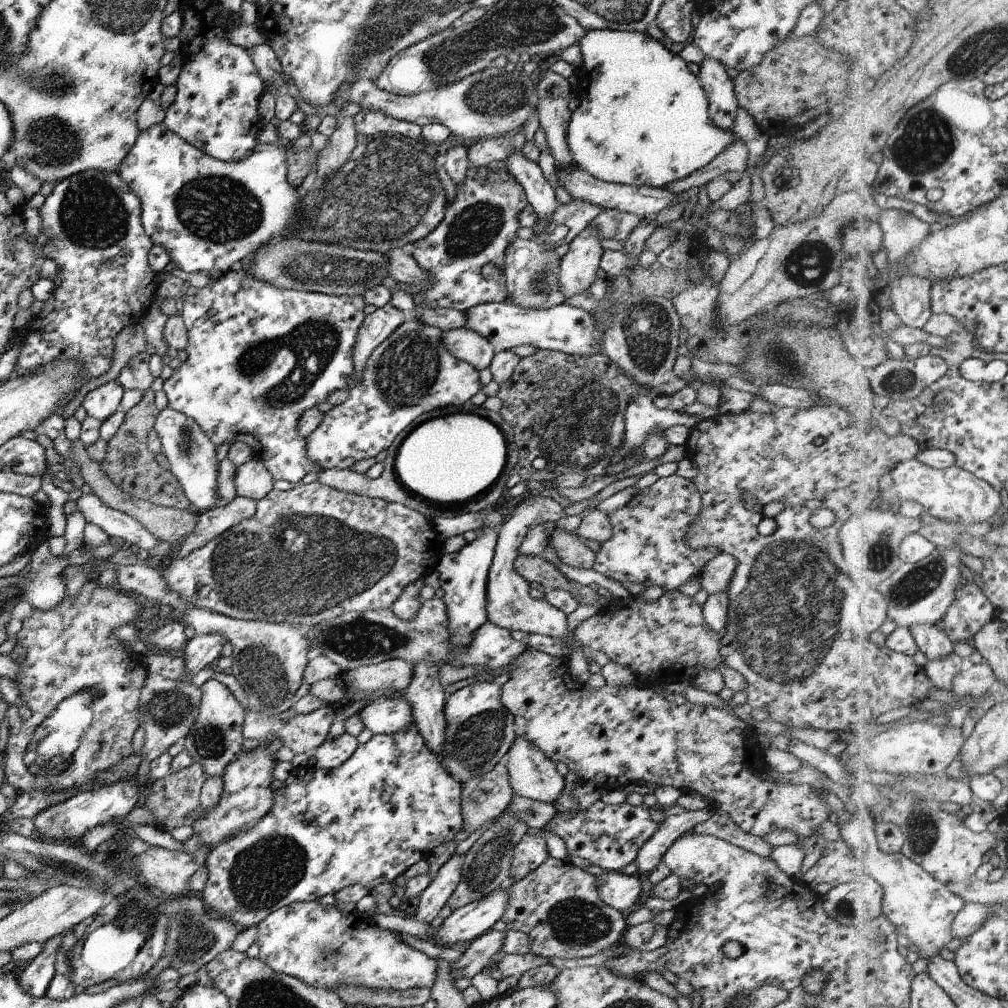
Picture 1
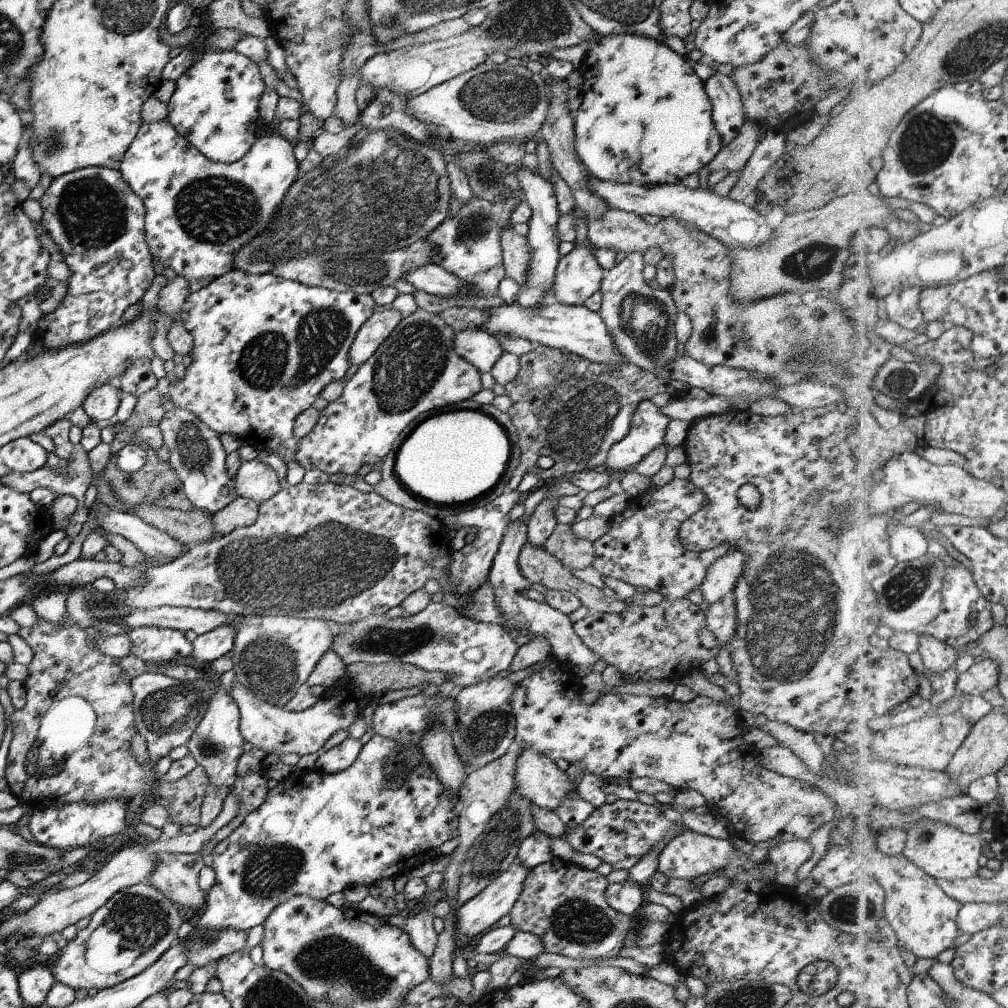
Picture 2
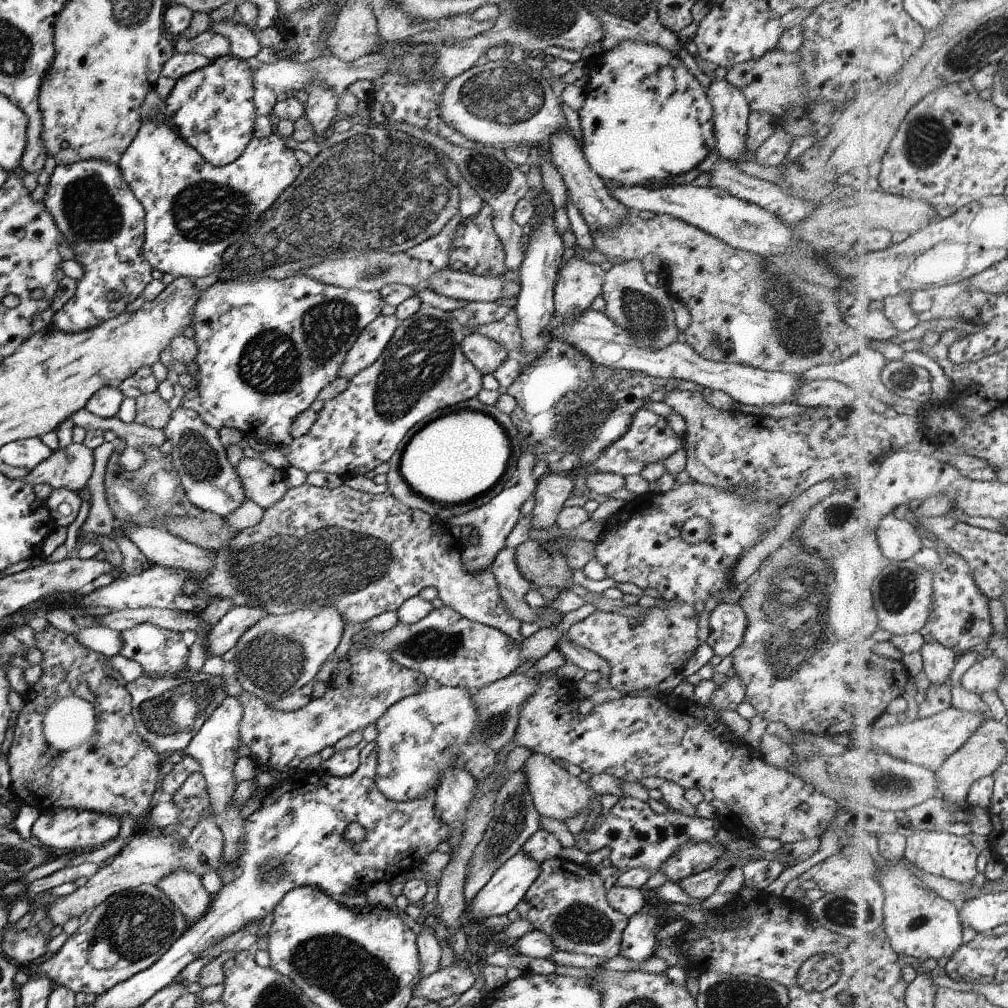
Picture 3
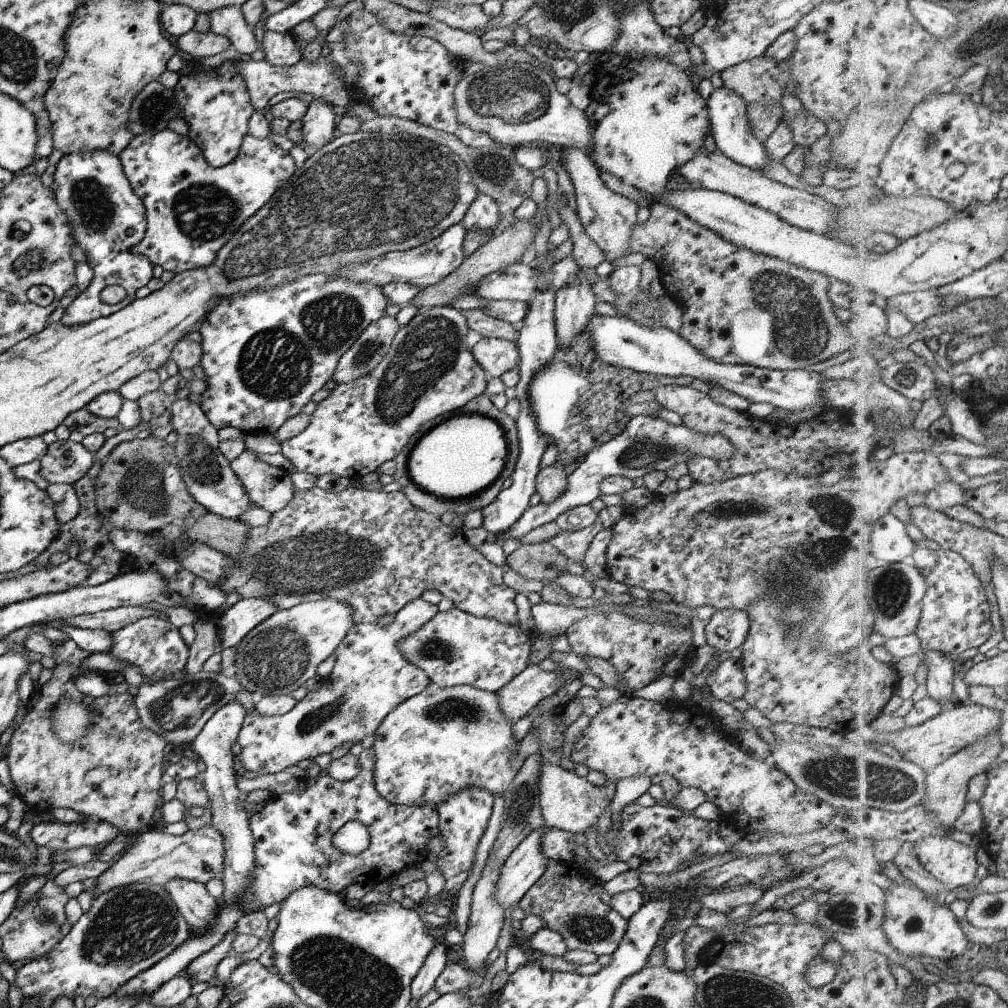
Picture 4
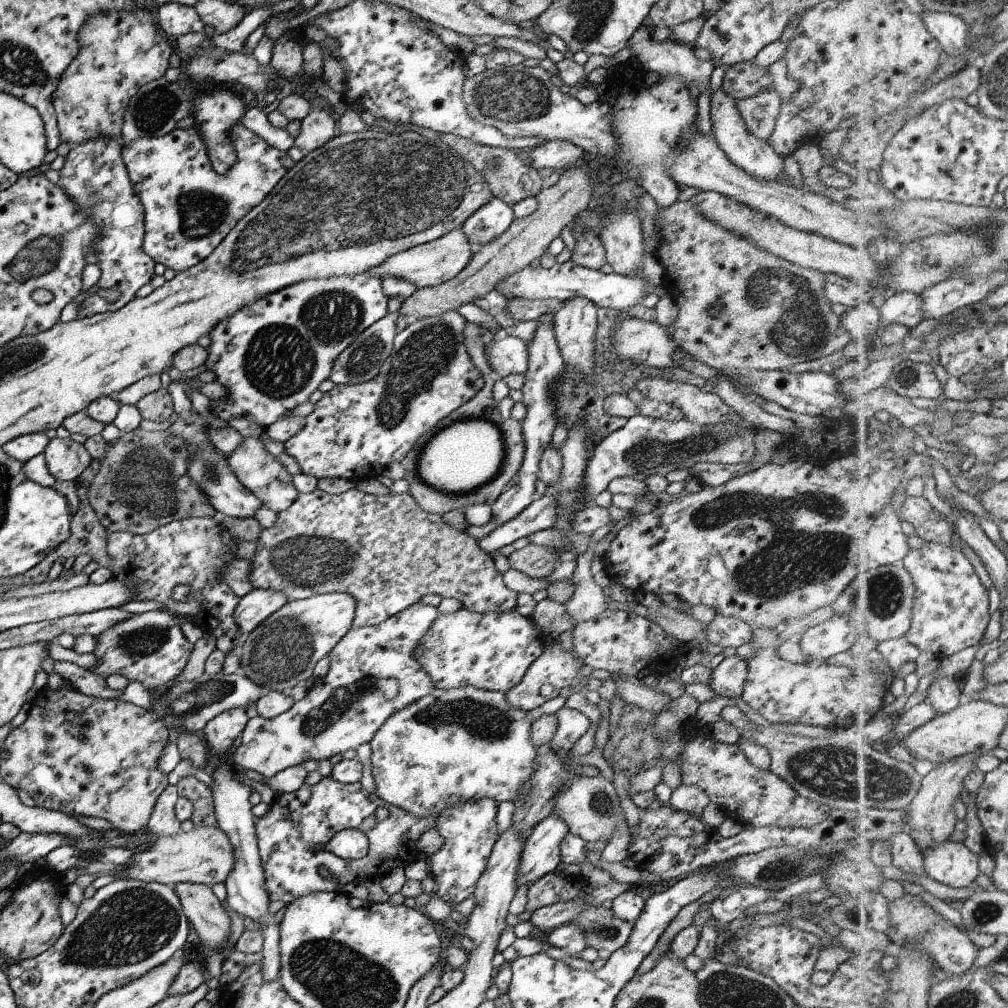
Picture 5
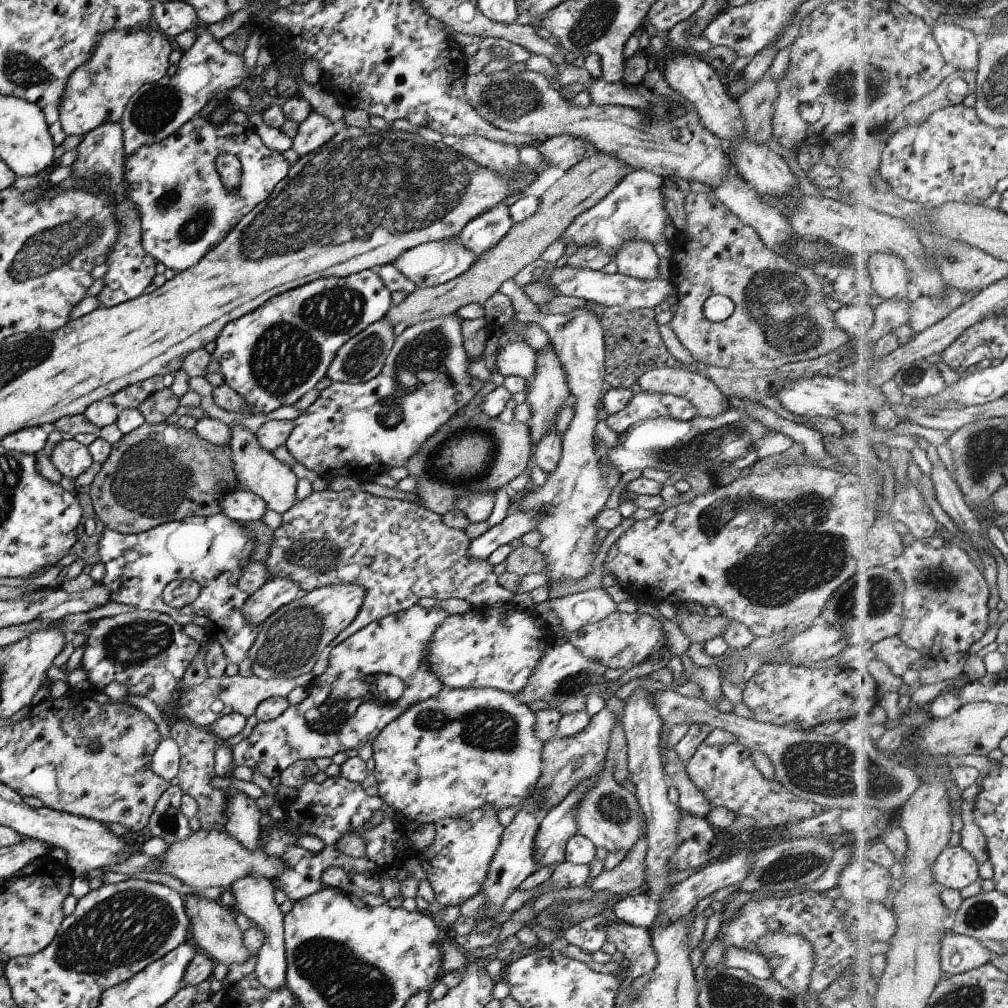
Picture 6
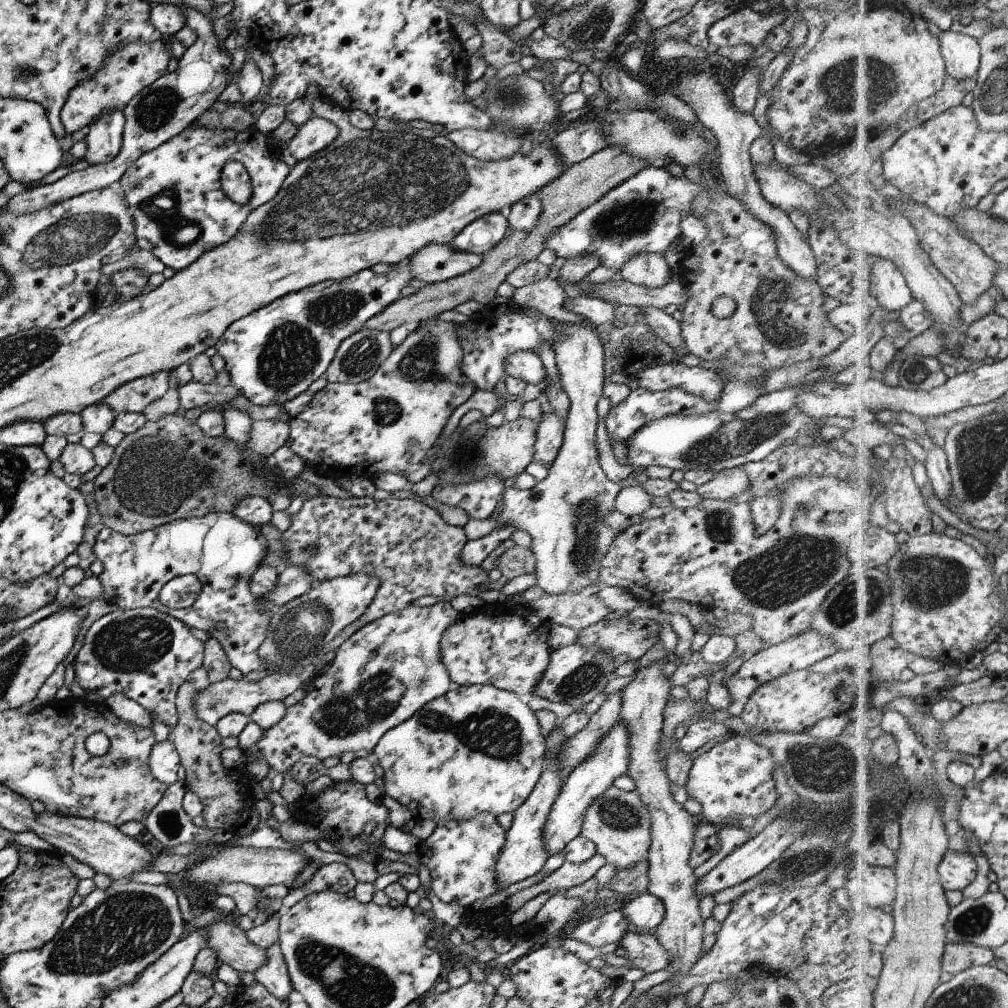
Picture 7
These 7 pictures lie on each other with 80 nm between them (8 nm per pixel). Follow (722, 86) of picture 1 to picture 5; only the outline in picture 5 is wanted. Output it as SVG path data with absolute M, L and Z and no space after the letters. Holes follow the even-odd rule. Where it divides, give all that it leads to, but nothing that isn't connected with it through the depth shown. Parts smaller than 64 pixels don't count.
M717 89L712 92L709 99L709 116L712 122L710 132L725 156L737 168L741 167L747 174L753 175L755 178L764 181L779 181L778 178L783 172L784 166L782 158L773 152L765 140L758 139L747 130L734 98L725 94L723 90Z

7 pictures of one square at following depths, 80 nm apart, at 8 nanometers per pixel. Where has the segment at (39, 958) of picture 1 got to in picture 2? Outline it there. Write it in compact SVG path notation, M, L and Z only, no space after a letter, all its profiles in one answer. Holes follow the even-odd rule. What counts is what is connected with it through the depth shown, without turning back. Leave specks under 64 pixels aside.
M33 963L16 976L24 1005L36 1007L43 1004L47 992L55 981L50 968L51 963Z

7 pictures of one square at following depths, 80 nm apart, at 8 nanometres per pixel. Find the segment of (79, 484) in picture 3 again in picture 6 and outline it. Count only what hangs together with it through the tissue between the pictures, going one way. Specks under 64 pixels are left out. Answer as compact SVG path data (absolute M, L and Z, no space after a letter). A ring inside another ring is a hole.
M73 439L55 443L48 458L62 478L68 479L75 479L92 463L87 447Z

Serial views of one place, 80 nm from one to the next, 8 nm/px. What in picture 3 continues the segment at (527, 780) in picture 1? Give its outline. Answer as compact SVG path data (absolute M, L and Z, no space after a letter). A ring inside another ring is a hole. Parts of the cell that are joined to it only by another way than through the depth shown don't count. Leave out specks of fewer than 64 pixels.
M531 753L523 763L521 770L537 814L564 823L566 818L572 817L575 812L579 812L585 806L591 808L589 798L593 792L589 787L587 788L587 783L580 782L544 754Z

